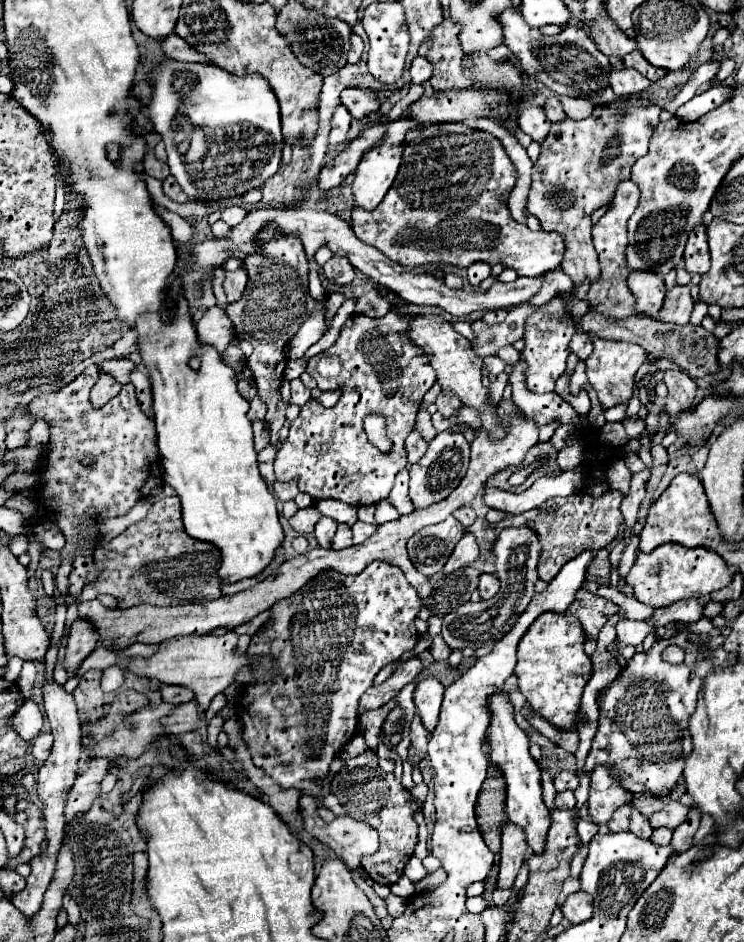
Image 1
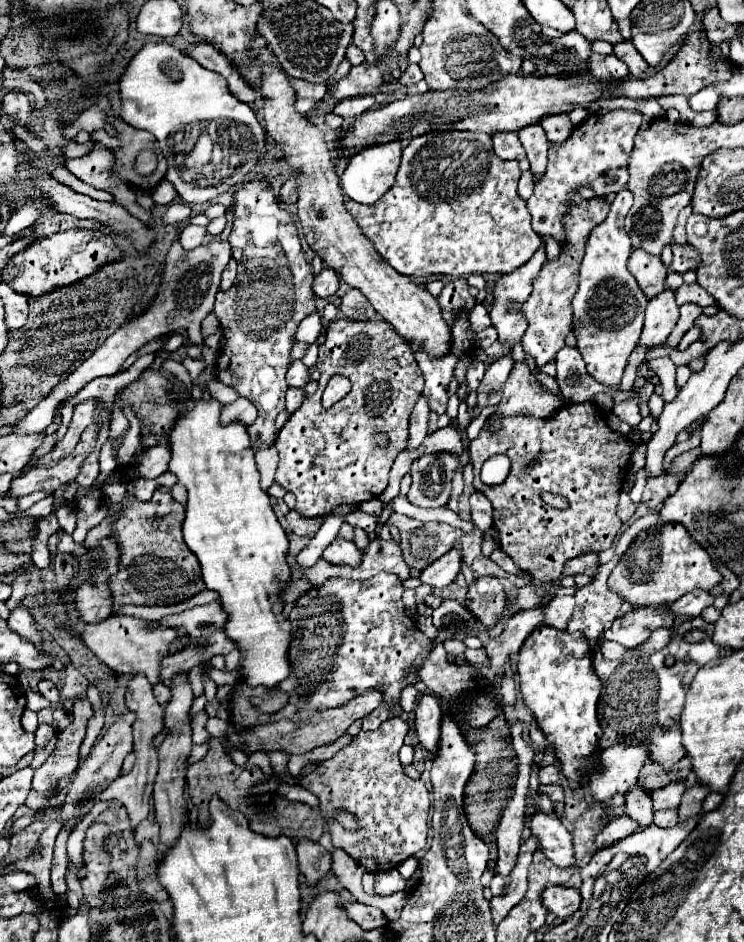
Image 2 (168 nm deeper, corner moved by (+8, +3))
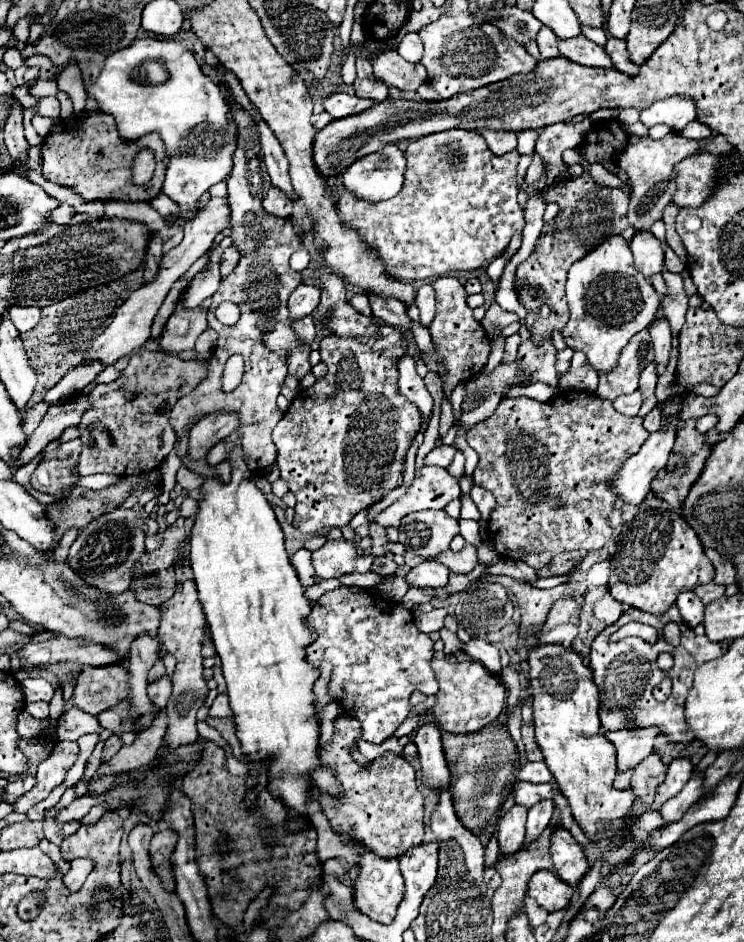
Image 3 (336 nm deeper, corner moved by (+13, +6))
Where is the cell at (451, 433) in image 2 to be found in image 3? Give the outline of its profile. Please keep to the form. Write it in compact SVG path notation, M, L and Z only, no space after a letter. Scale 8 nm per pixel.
M437 445L433 451L427 455L427 465L439 465L439 467L449 467L455 455L455 445Z

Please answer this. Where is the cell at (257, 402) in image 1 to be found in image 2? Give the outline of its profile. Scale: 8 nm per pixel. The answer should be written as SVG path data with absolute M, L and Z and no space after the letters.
M238 398L232 404L224 406L220 412L220 424L232 424L232 422L242 422L244 426L250 426L256 420L256 408L250 404L246 398Z

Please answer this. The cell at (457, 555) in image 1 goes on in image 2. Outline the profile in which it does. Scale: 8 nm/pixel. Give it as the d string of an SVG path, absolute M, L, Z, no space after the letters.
M452 548L442 558L434 560L434 564L430 564L422 570L422 574L420 574L422 584L428 584L432 588L444 588L444 586L452 584L456 574L460 572L460 560L462 560L460 552L456 548Z

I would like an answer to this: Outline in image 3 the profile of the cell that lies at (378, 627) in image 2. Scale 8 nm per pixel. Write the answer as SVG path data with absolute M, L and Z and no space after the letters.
M361 589L361 613L343 625L325 629L307 647L307 661L319 667L323 661L333 665L327 695L335 699L345 713L357 717L363 727L363 739L383 743L399 723L409 715L409 695L419 689L425 695L437 693L437 679L431 669L433 643L413 623L413 613L401 603L391 603L371 589Z

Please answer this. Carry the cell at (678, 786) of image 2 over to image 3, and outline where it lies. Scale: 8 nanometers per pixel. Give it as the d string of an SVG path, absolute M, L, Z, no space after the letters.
M675 759L667 769L665 781L657 789L657 797L651 803L651 809L657 811L659 805L663 805L667 799L675 797L685 787L685 783L691 779L691 771L693 771L693 765L689 759Z

